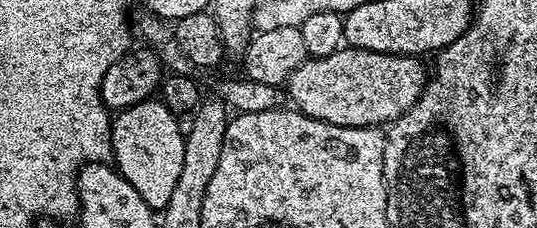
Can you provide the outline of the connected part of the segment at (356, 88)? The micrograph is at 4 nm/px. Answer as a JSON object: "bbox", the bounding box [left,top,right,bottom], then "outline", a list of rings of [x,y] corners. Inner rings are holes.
{"bbox":[285,48,429,128],"outline":[[[340,48],[320,58],[308,57],[287,77],[285,90],[295,101],[294,109],[313,120],[338,126],[383,128],[409,112],[426,88],[429,70],[419,62],[422,61],[418,57],[409,54]]]}

